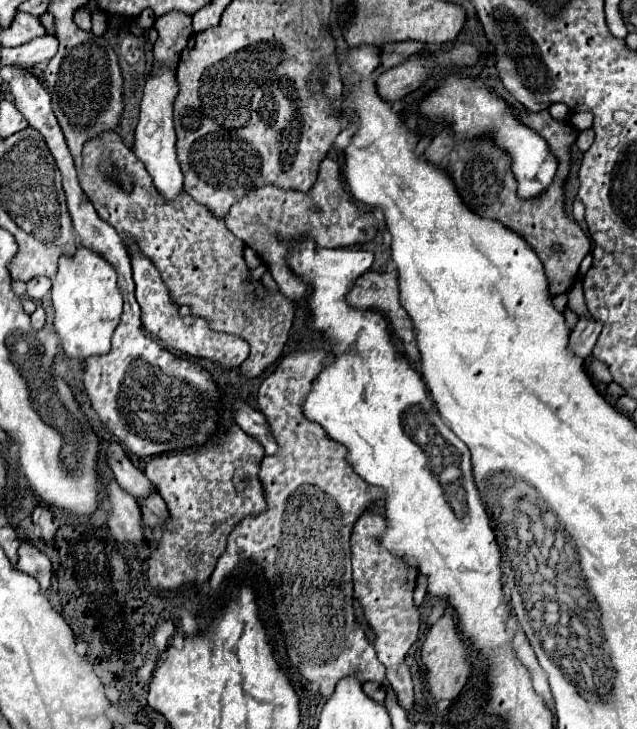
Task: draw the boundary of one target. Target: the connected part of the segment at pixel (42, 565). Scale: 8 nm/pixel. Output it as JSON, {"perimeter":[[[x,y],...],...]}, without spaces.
{"perimeter":[[[21,543],[17,569],[21,569],[23,573],[35,577],[43,591],[47,591],[51,587],[51,577],[53,577],[51,561],[41,551],[37,551],[31,543]]]}

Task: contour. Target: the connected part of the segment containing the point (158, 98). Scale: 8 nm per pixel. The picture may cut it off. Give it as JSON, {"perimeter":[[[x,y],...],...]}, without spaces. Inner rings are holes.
{"perimeter":[[[157,67],[151,73],[145,85],[139,125],[135,129],[135,143],[133,143],[133,153],[145,163],[145,169],[149,171],[157,191],[161,191],[165,199],[175,199],[183,191],[183,173],[175,153],[177,137],[173,129],[173,99],[177,95],[177,83],[173,79],[175,79],[175,69]]]}

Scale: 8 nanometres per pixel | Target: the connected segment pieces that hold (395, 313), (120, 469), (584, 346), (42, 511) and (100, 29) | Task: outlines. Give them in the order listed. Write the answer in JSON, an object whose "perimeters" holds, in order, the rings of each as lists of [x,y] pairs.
{"perimeters":[[[[397,269],[391,271],[391,273],[373,273],[373,271],[367,271],[365,275],[361,275],[353,287],[349,289],[347,293],[347,303],[355,309],[369,309],[369,307],[375,307],[375,309],[381,309],[387,317],[389,317],[389,323],[393,327],[393,333],[401,339],[405,351],[407,351],[407,357],[409,361],[413,363],[413,367],[417,371],[421,371],[421,355],[419,355],[419,349],[417,349],[417,343],[415,343],[415,331],[413,331],[413,321],[409,319],[409,313],[401,307],[399,303],[399,287],[397,287]]],[[[109,443],[107,461],[109,461],[109,467],[111,467],[113,473],[115,473],[117,483],[119,483],[129,495],[133,495],[135,499],[141,501],[141,499],[147,499],[149,495],[155,493],[153,483],[129,461],[129,457],[127,457],[125,451],[121,449],[121,445]]],[[[579,317],[579,323],[571,331],[571,337],[569,337],[569,351],[583,359],[589,357],[599,333],[601,333],[601,325],[595,319]]],[[[37,507],[33,511],[33,525],[39,527],[41,531],[41,539],[45,541],[47,547],[53,547],[55,545],[55,525],[53,525],[53,517],[51,517],[51,511],[45,509],[45,507]]],[[[97,9],[95,13],[91,13],[91,19],[93,19],[93,33],[103,35],[107,31],[107,13]]]]}

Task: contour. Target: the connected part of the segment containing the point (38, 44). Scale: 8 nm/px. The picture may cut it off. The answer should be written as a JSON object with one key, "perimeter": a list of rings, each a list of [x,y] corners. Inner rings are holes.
{"perimeter":[[[41,35],[25,45],[13,49],[1,49],[1,65],[23,65],[33,67],[37,63],[49,61],[57,53],[57,37],[55,35]]]}

